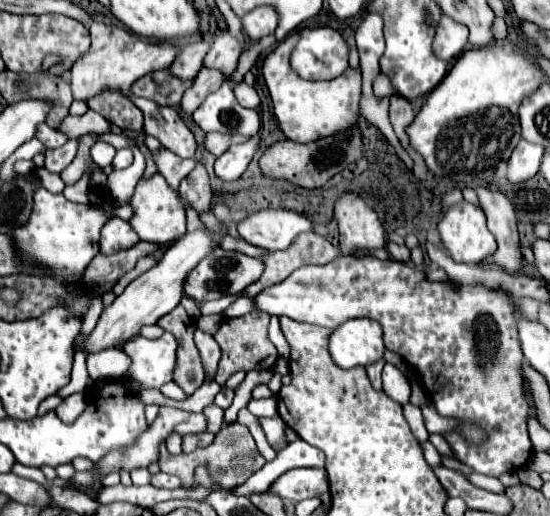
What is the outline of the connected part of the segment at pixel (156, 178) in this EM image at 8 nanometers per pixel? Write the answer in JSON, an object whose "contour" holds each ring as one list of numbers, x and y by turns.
{"contour":[[154,174,150,180,140,180,130,200,130,206,134,208,134,216,130,224,138,232,140,240,154,244,170,244,182,234,186,234,186,216,180,204,180,196,174,190,170,190,162,174]]}

